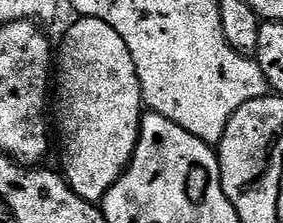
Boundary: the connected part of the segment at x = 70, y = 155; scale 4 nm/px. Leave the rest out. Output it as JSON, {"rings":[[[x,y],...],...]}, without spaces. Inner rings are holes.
{"rings":[[[77,17],[74,22],[61,41],[61,50],[58,48],[55,53],[57,121],[65,136],[60,168],[65,182],[84,201],[101,203],[110,187],[125,174],[125,168],[133,158],[143,116],[141,84],[135,71],[135,59],[131,59],[131,51],[127,51],[127,43],[123,43],[123,35],[119,35],[115,27],[103,23],[103,19],[90,17]]]}

